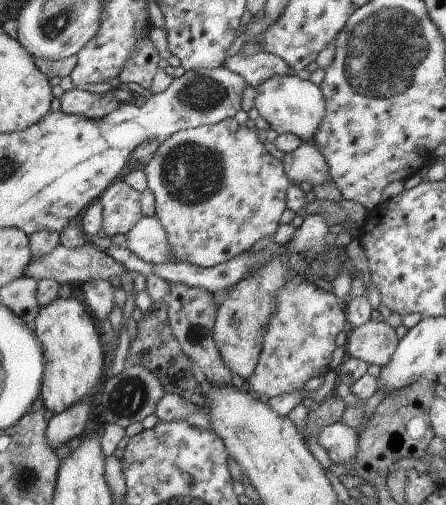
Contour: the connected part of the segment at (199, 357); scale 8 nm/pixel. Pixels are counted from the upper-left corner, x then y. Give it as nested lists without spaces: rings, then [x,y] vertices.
[[[171,284],[165,303],[168,307],[172,332],[179,342],[182,352],[191,361],[195,361],[195,365],[203,371],[205,381],[213,386],[231,386],[232,371],[223,363],[213,337],[217,311],[213,293],[187,284]]]

